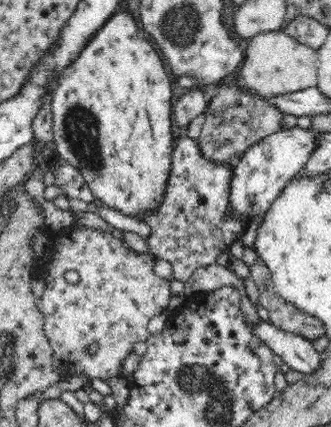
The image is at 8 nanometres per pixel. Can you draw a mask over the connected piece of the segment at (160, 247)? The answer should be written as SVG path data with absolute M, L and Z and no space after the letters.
M181 136L171 153L172 164L163 200L157 208L147 210L137 220L150 228L150 234L143 237L149 245L148 254L157 261L169 262L173 269L170 277L186 284L198 268L218 263L217 259L223 253L229 254L231 245L243 233L243 223L239 217L227 215L229 180L234 167L208 162L195 139L189 136Z

